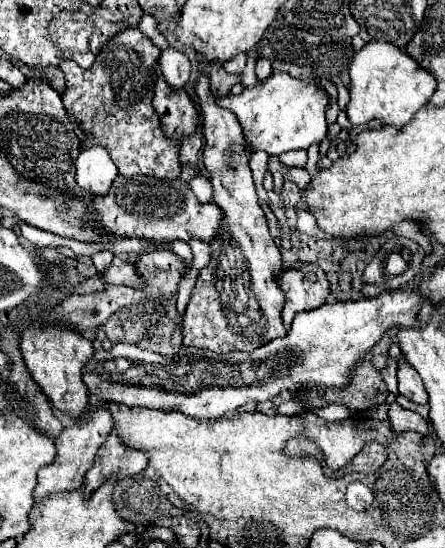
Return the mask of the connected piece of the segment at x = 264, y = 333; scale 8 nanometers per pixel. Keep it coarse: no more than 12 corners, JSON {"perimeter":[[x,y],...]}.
{"perimeter":[[203,73],[203,163],[225,219],[183,343],[253,351],[287,333],[281,253],[241,123]]}

